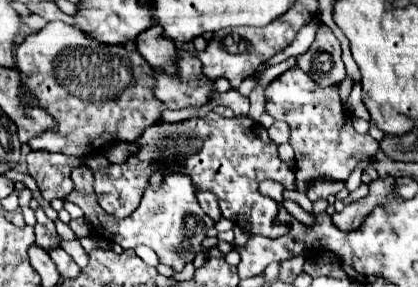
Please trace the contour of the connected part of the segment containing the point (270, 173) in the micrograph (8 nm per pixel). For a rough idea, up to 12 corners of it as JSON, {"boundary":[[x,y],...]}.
{"boundary":[[251,117],[153,125],[125,163],[93,171],[99,205],[139,207],[153,169],[215,193],[223,217],[269,239],[295,174]]}

